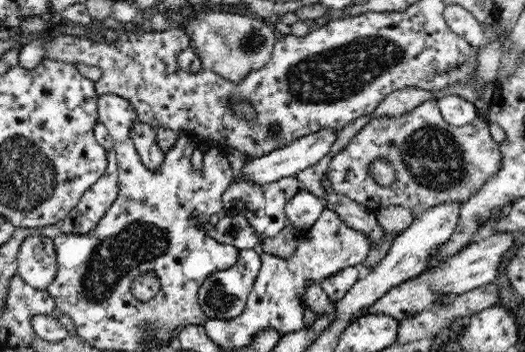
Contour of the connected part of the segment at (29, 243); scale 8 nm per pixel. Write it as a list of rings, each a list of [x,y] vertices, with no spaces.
[[[44,234],[25,237],[17,253],[17,274],[28,285],[46,290],[56,277],[57,257],[54,242]]]

